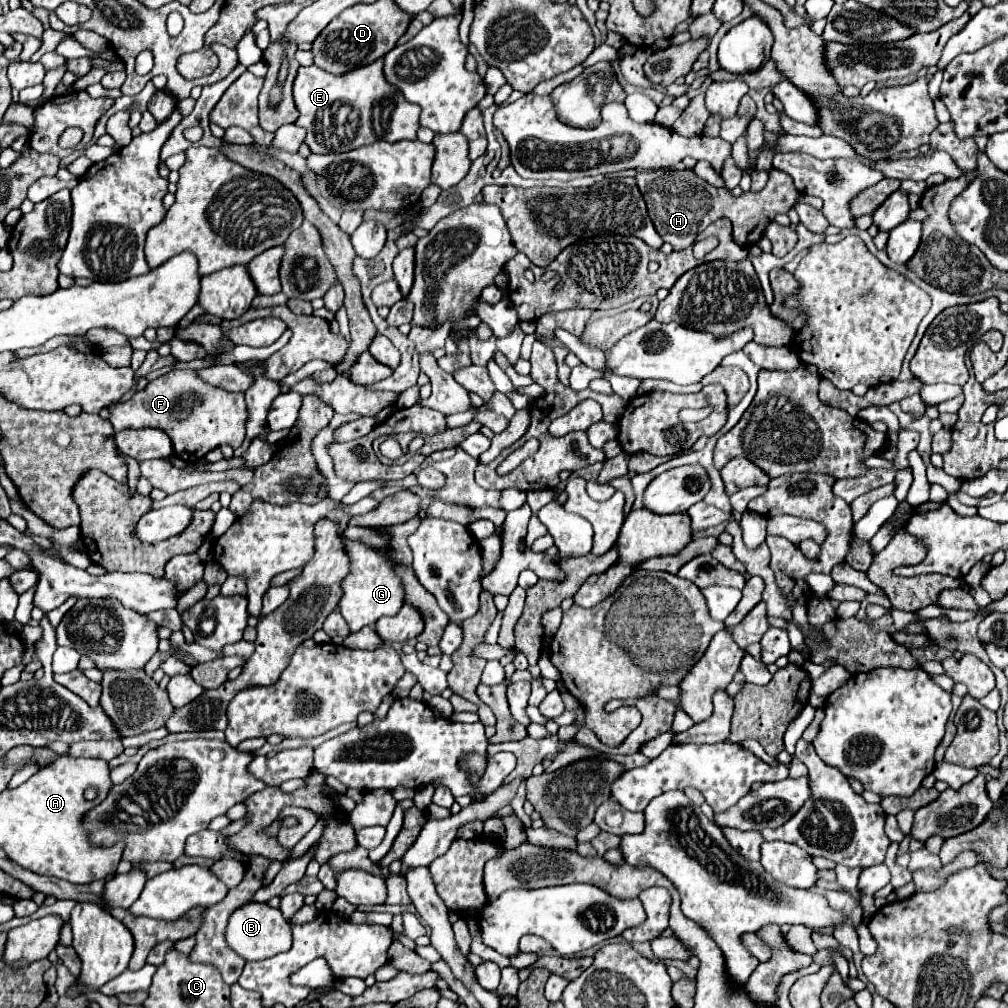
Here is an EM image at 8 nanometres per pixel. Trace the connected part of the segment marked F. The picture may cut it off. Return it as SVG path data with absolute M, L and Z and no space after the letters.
M171 370L149 382L143 390L127 402L109 404L111 424L115 430L125 428L159 428L171 442L175 456L185 462L201 460L207 452L227 444L239 448L245 440L245 398L243 392L225 392L221 388L209 386L193 370Z

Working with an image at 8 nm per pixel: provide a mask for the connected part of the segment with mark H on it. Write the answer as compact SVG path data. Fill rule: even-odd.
M653 170L639 172L637 186L647 202L649 216L659 232L659 236L673 246L673 250L689 248L695 238L715 220L729 218L733 222L733 240L739 246L757 244L767 228L767 224L783 212L789 212L793 204L799 200L799 192L795 192L795 184L791 176L779 170L769 170L769 180L759 192L743 192L735 198L727 188L715 188L703 178L695 176L691 170ZM679 196L679 198L673 198Z

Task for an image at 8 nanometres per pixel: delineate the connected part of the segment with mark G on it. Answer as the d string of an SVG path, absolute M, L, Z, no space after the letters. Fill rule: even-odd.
M343 538L343 546L347 552L347 558L351 560L351 568L349 568L349 576L343 578L343 584L341 584L343 596L339 600L339 610L345 622L349 624L349 630L357 632L363 626L375 624L381 616L395 616L403 606L403 584L395 576L391 564L383 560L381 554L361 546L359 542L351 542Z

